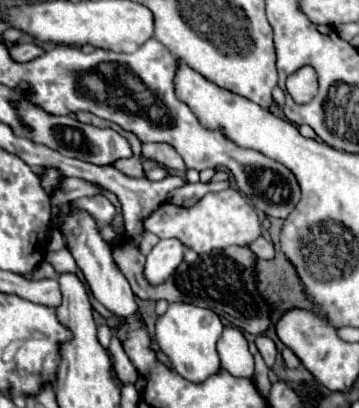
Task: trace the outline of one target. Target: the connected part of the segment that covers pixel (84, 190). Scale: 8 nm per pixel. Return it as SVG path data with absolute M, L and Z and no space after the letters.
M67 177L61 187L53 193L53 203L51 203L51 213L53 213L53 229L57 229L57 207L63 205L65 201L75 201L75 199L81 199L81 197L95 197L95 195L101 195L101 187L95 185L95 183L89 183L85 179L75 179L75 177Z

